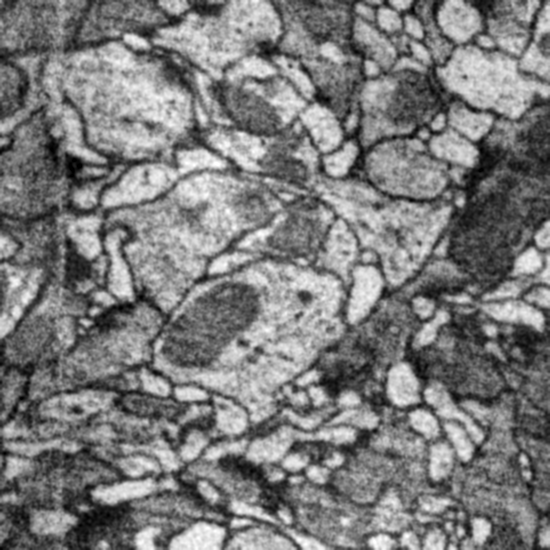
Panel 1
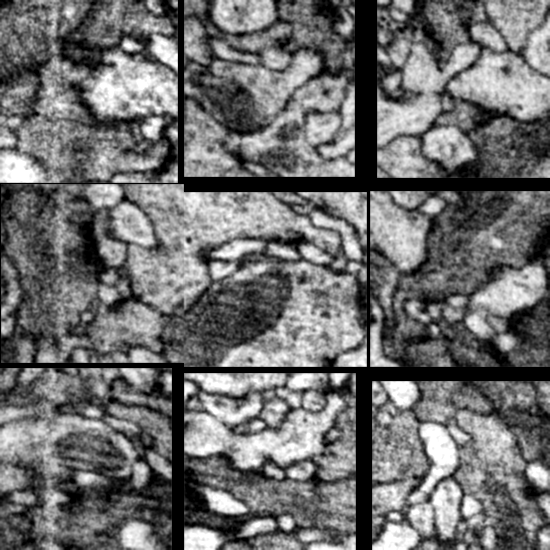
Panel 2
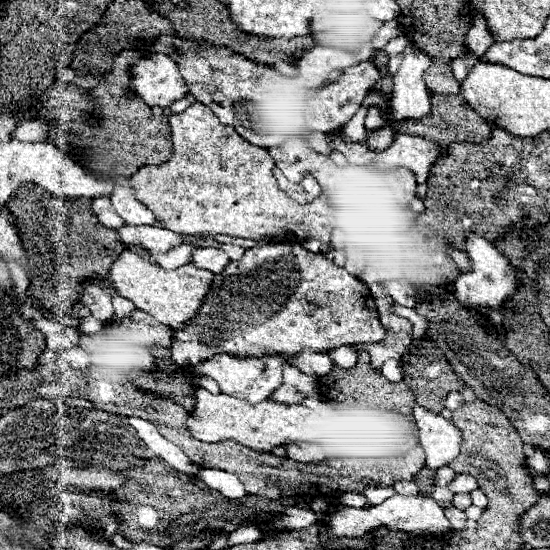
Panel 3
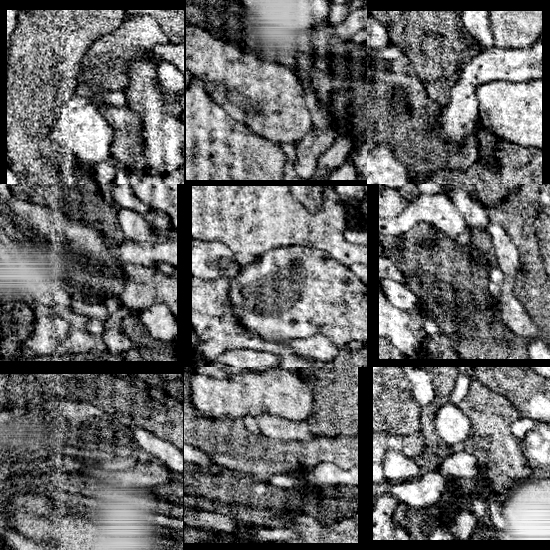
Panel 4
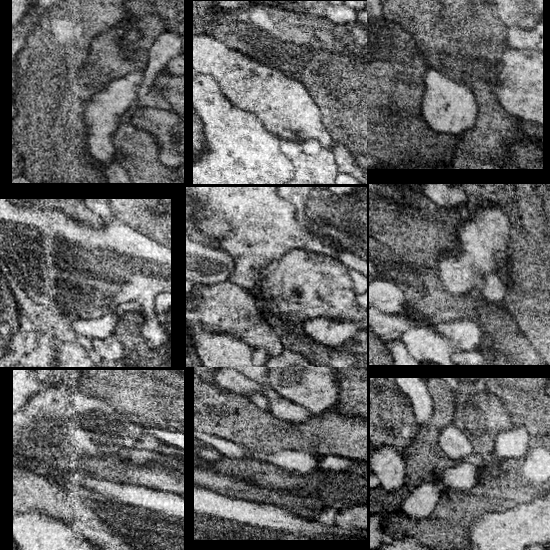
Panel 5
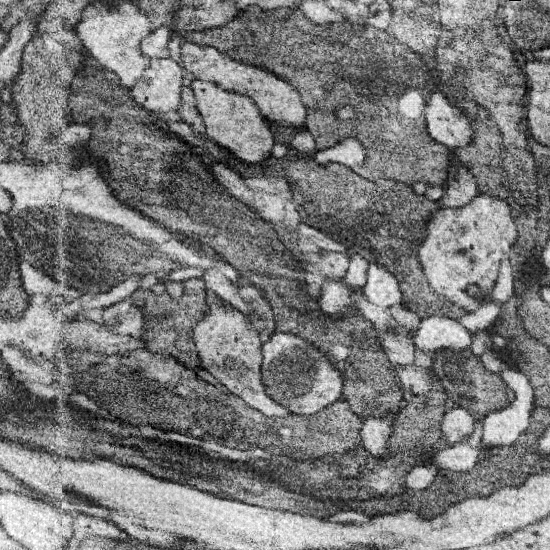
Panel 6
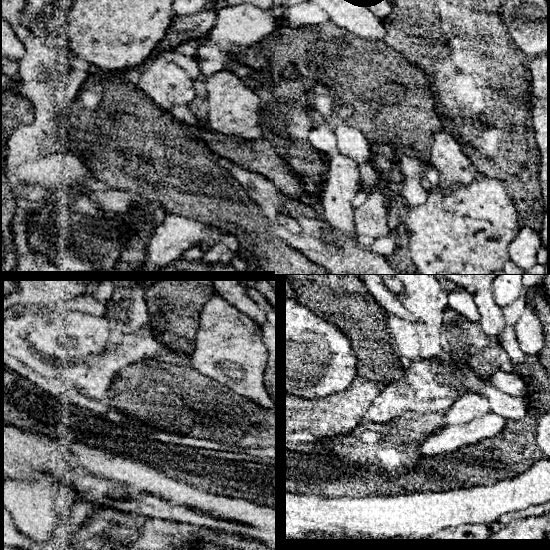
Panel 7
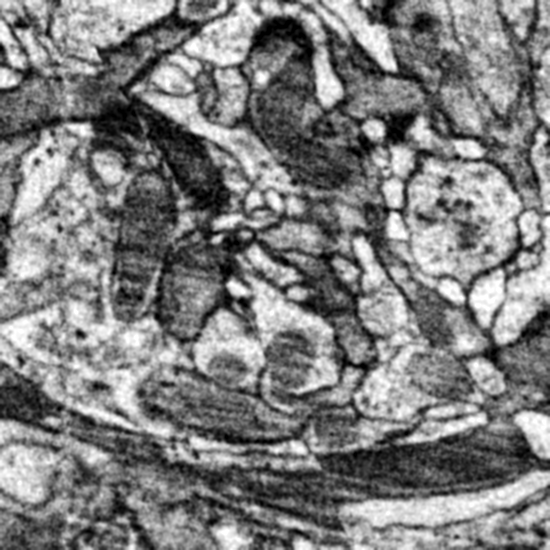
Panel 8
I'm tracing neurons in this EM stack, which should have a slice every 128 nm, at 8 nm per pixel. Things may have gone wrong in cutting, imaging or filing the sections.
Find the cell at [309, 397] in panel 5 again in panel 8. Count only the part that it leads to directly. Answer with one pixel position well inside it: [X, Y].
[298, 353]

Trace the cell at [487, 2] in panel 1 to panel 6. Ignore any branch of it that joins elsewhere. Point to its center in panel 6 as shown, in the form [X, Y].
[535, 22]

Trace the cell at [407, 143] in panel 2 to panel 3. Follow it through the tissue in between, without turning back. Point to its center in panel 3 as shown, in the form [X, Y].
[403, 184]

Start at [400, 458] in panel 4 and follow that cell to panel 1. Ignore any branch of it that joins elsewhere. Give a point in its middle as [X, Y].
[439, 505]

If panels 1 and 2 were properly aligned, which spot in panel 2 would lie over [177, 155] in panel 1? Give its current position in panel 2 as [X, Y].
[171, 154]

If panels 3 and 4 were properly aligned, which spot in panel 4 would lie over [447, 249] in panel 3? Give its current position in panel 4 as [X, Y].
[459, 241]

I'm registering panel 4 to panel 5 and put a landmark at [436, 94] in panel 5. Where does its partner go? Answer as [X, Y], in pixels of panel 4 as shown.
[435, 119]

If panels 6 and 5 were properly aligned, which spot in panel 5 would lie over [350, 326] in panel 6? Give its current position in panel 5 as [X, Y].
[352, 329]

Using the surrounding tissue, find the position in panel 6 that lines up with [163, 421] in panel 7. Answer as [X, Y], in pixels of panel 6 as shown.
[159, 415]

